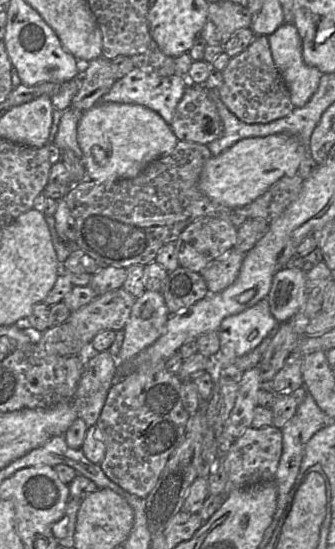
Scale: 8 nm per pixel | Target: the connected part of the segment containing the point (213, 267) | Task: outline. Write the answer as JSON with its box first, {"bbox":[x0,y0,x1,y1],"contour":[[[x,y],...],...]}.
{"bbox":[200,248,245,293],"contour":[[[234,248],[225,256],[214,260],[200,274],[204,277],[209,293],[219,293],[237,279],[245,254]]]}

